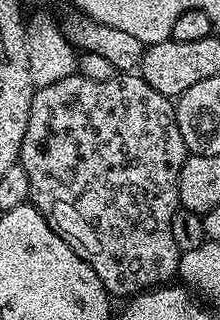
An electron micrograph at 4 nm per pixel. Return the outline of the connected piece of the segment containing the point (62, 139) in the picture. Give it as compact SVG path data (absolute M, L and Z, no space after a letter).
M122 73L109 75L113 77L73 77L67 75L47 87L37 89L31 99L31 115L27 119L27 135L23 135L20 165L27 171L27 180L31 182L29 199L33 206L47 219L47 223L57 234L65 240L90 267L99 275L99 283L114 298L128 299L139 293L146 293L148 289L159 289L168 285L178 276L177 268L181 262L181 248L175 243L171 235L171 219L179 208L177 199L177 184L179 171L183 167L187 156L185 140L177 126L177 111L174 102L168 97L159 95L155 87L151 87L139 75Z

